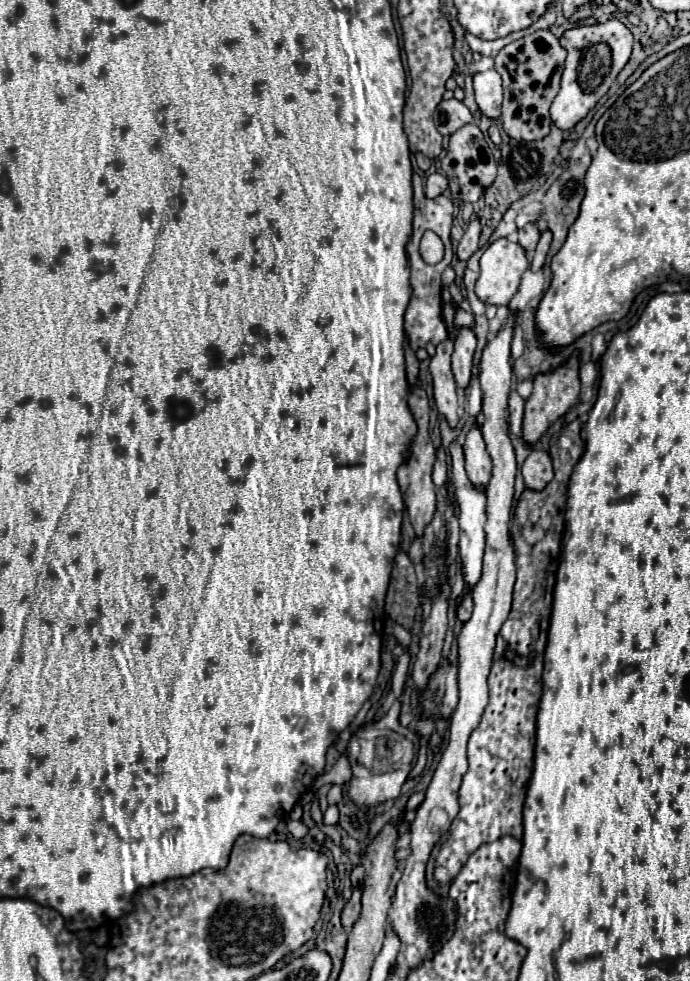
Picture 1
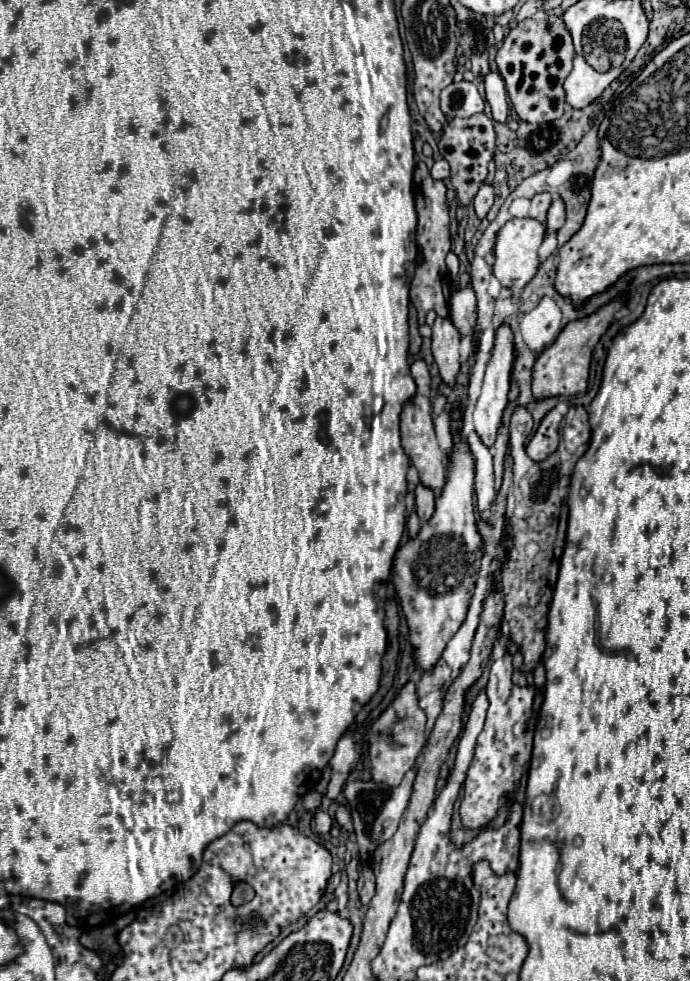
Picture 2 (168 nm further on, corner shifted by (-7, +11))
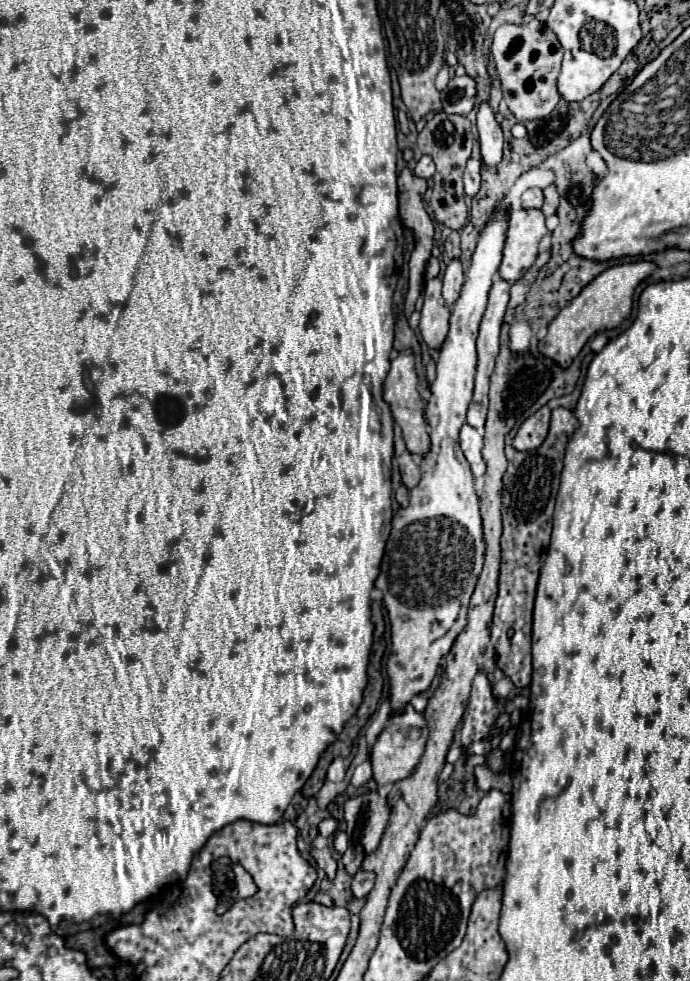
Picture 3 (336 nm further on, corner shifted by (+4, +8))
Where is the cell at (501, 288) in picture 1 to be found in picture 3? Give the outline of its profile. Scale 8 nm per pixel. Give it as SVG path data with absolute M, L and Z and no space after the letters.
M514 210L508 218L504 256L500 264L500 278L514 282L530 270L538 256L538 242L548 234L544 214L540 210Z

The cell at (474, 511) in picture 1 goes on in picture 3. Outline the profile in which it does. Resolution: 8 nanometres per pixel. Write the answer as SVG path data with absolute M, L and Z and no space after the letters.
M464 424L460 430L460 448L472 466L474 478L480 478L486 472L486 462L482 460L482 434L476 428Z

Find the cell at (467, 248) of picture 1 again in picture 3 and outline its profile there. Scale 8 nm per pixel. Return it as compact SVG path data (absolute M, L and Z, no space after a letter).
M470 158L468 166L466 166L466 172L464 172L464 192L470 198L474 198L478 194L478 190L480 190L480 182L482 182L480 180L480 166L482 166L480 160Z

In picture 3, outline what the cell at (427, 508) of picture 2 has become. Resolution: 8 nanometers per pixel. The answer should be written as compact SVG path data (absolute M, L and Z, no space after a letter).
M404 452L400 458L398 458L398 466L400 466L400 474L402 474L402 484L412 490L418 486L418 480L420 480L420 470L418 466L414 464L412 460L412 454L410 452Z

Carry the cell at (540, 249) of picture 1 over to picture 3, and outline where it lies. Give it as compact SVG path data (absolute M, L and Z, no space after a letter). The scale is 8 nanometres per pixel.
M548 186L548 188L544 190L544 206L542 206L542 212L544 212L546 218L552 216L552 214L556 214L558 198L560 198L560 196L556 194L556 188L554 188L554 186Z

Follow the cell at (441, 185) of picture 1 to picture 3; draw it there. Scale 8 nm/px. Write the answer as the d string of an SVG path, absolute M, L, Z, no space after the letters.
M422 156L422 158L418 160L416 168L414 168L414 174L420 176L420 178L432 178L434 172L436 172L436 166L434 166L434 162L432 162L430 156Z

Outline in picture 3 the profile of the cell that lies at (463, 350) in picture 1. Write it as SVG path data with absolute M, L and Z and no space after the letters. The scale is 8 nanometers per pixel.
M452 260L444 272L444 302L448 308L452 308L458 300L462 284L464 284L462 264L460 264L460 260Z

